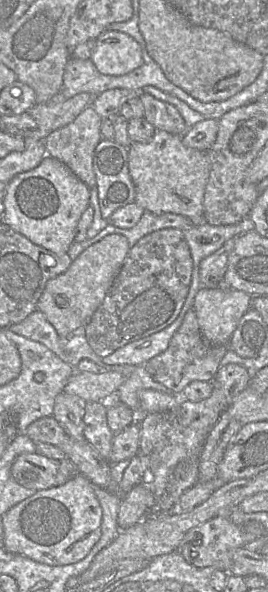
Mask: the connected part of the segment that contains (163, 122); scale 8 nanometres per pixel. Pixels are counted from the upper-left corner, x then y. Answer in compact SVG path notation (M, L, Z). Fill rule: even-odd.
M139 93L144 107L144 117L157 131L183 136L188 130L178 110L169 103L163 102L146 93Z

